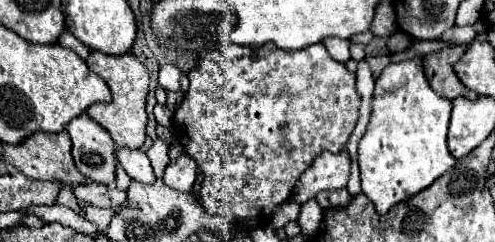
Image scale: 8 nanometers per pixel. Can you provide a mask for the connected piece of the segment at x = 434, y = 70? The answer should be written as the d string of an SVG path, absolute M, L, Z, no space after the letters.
M450 46L432 54L424 56L424 72L430 82L430 86L448 100L454 100L458 96L464 96L468 100L476 100L478 94L466 86L460 84L458 76L454 74L454 64L464 54L466 46Z

